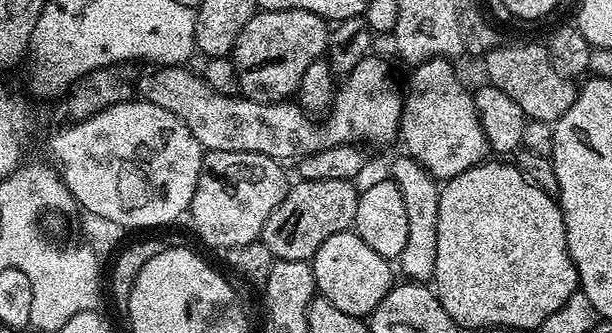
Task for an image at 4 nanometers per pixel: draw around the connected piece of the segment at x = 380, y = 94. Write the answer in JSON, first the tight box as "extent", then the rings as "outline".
{"extent":[137,55,403,159],"outline":[[[376,55],[364,57],[350,73],[340,78],[339,84],[333,90],[332,104],[324,114],[325,122],[318,129],[309,129],[310,114],[292,100],[251,101],[240,95],[220,93],[206,83],[200,72],[192,73],[189,67],[160,66],[155,71],[147,76],[144,74],[138,80],[137,89],[140,96],[152,105],[163,107],[181,120],[187,127],[187,131],[191,131],[193,138],[205,151],[243,151],[278,159],[286,159],[285,157],[297,159],[304,154],[317,153],[321,149],[330,149],[336,145],[360,146],[362,143],[366,146],[389,145],[392,141],[396,142],[399,137],[403,89],[400,84],[397,86],[388,63]]]}

